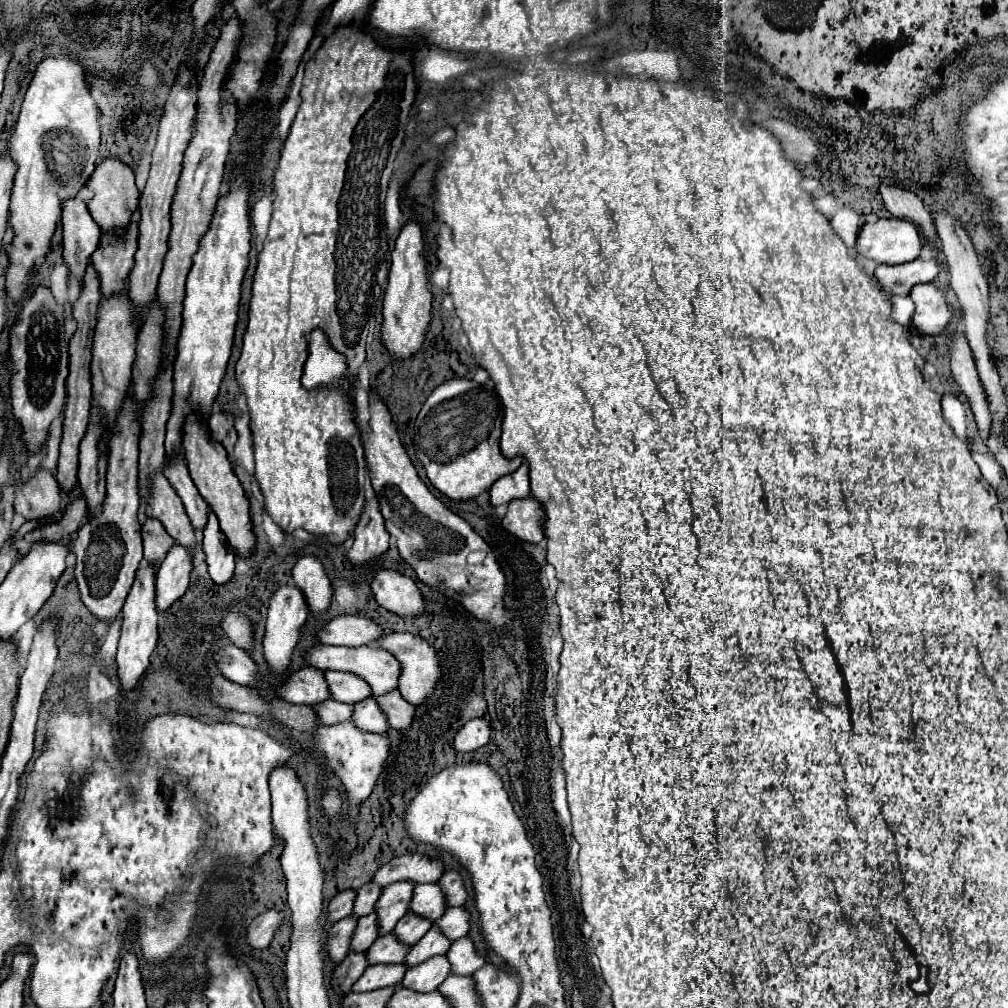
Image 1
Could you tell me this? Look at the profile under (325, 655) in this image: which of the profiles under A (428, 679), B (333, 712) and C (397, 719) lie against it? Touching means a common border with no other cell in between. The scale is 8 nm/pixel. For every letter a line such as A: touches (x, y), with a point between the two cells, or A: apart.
A: touches (396, 659)
B: apart
C: touches (385, 694)

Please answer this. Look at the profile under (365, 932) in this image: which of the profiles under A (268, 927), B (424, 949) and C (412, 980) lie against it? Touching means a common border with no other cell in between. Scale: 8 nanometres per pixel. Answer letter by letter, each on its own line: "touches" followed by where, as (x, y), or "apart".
A: apart
B: apart
C: apart

